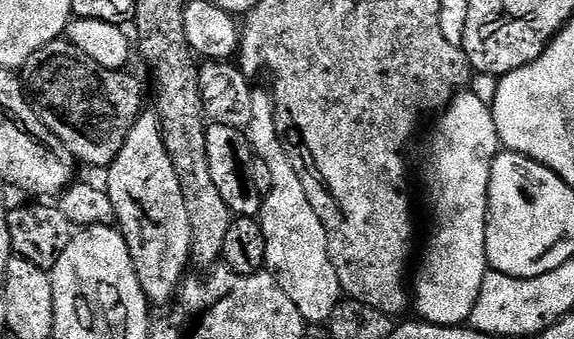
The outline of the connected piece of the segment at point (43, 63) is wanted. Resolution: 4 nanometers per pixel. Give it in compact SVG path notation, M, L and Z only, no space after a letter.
M67 39L46 43L22 66L22 84L38 119L71 151L81 166L107 167L122 151L130 127L146 105L146 93L128 71L107 69L82 55Z

